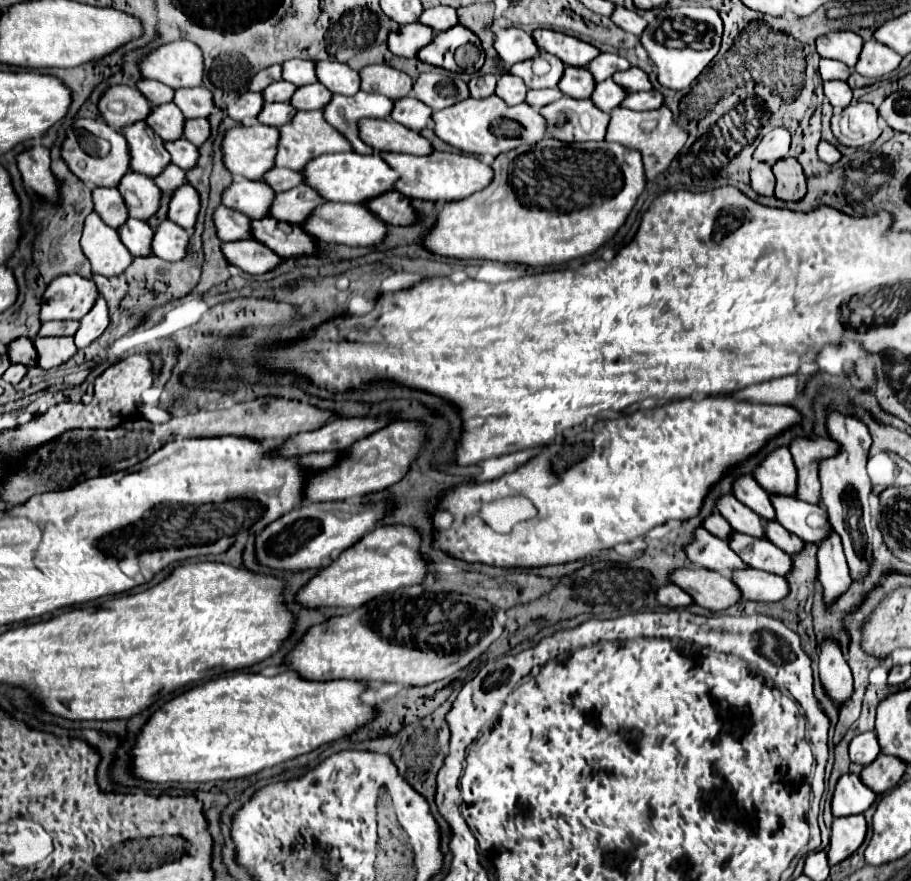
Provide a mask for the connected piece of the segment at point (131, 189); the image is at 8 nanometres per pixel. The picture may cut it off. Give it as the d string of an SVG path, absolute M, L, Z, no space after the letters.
M127 171L117 187L125 199L129 209L129 217L149 219L159 209L161 189L153 183L151 177L139 175L135 171Z

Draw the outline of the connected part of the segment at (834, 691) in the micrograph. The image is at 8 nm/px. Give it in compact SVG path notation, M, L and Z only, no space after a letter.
M827 639L819 651L819 679L827 697L841 707L853 695L853 677L851 669L841 655L841 649L835 641Z

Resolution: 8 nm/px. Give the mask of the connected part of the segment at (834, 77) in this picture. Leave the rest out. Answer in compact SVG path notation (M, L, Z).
M821 59L819 61L819 73L821 73L823 81L847 81L851 75L851 69L839 61Z

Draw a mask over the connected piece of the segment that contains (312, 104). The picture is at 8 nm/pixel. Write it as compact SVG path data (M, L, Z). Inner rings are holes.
M313 83L313 85L303 85L297 87L295 95L291 95L289 103L295 109L323 109L331 99L331 91L327 91L323 85Z

